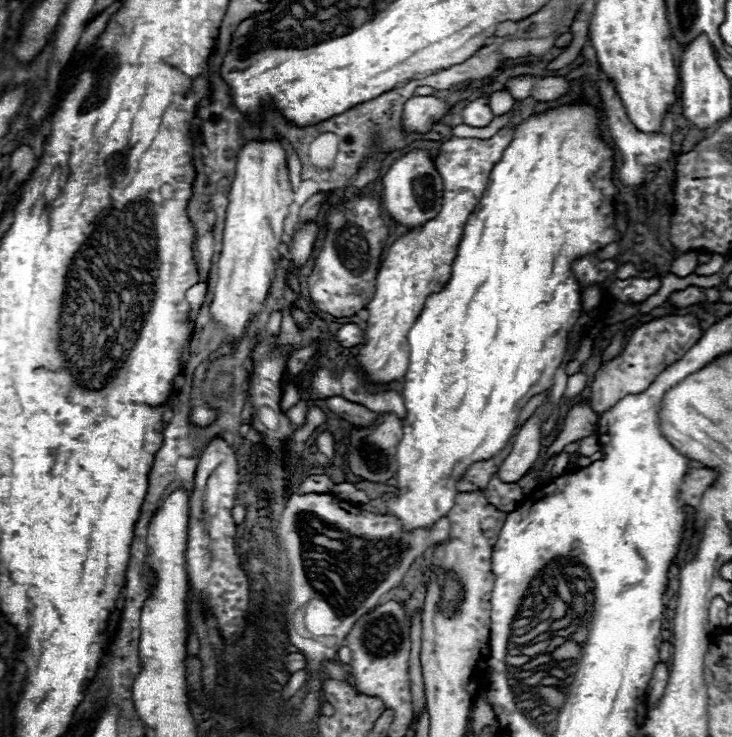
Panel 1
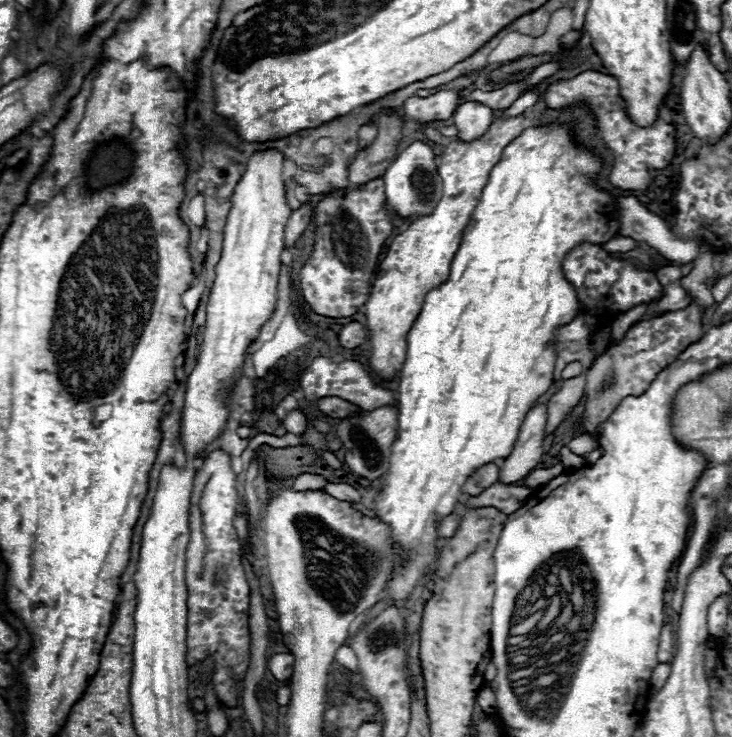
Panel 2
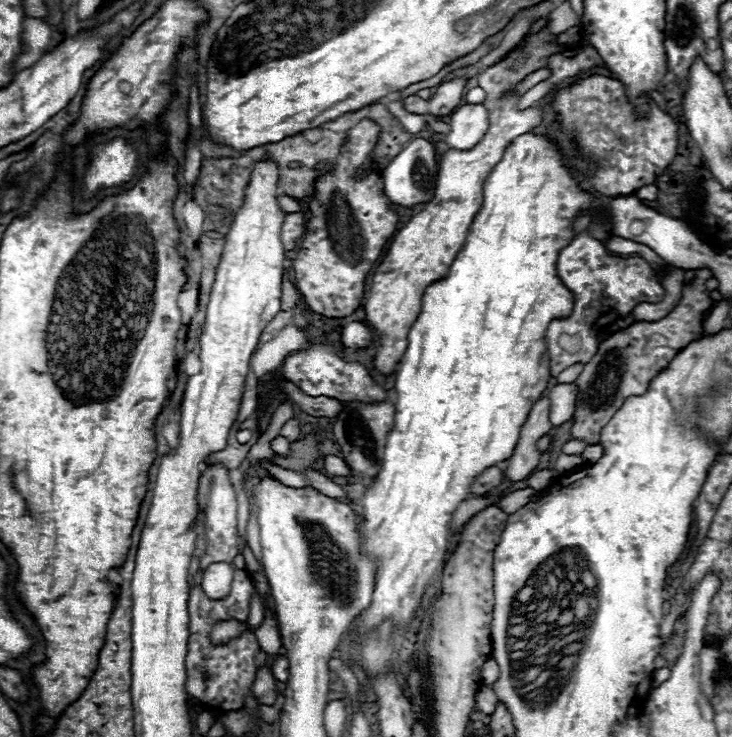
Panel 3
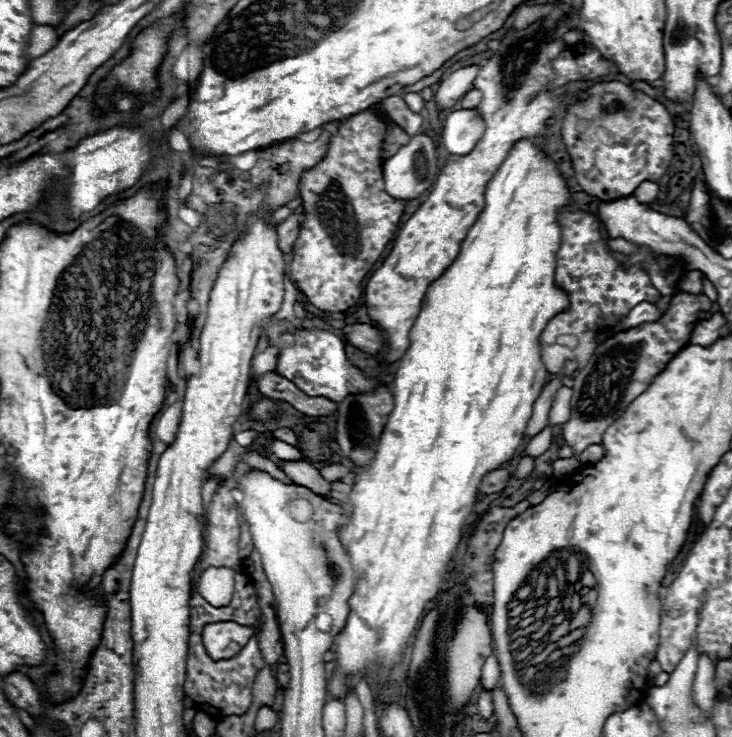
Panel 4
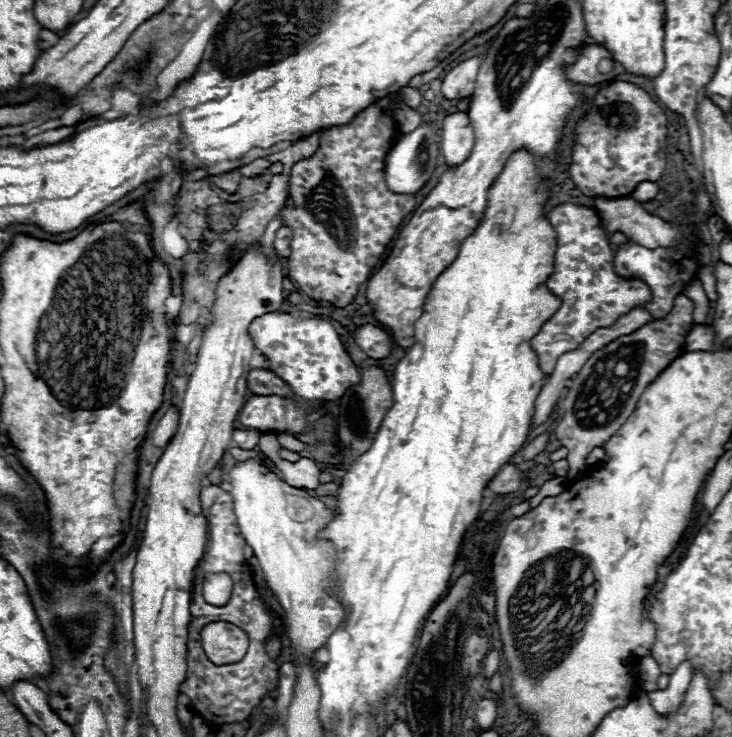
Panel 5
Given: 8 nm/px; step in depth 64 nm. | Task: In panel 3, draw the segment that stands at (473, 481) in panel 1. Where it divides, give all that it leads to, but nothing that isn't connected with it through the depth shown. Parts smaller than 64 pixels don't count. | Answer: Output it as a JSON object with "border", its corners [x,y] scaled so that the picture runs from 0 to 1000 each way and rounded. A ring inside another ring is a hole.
{"border":[[[672,632],[672,635],[664,635],[664,638],[650,649],[650,654],[645,657],[645,668],[656,673],[656,670],[664,670],[664,668],[678,665],[686,654],[689,654],[689,640],[686,640],[683,635]]]}

